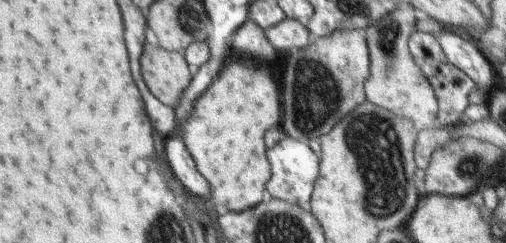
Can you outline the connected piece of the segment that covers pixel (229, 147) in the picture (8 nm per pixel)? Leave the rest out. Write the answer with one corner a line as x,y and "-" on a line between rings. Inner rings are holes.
227,57
217,75
211,78
208,88
196,98
188,119
182,124
181,140
197,163
199,173
209,182
210,193
206,196
205,203
202,202
208,211
238,212
264,199
266,181
270,179
270,163
265,159
263,133
271,127
271,119
279,119
279,101
269,67
249,63
237,57

